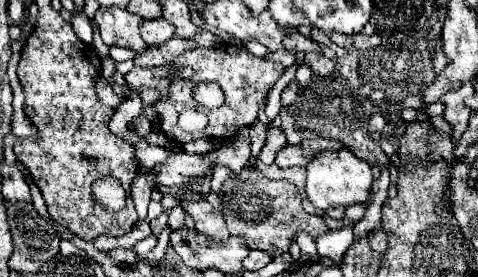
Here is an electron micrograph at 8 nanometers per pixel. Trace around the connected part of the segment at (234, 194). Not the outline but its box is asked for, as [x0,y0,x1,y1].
[220,167,328,257]

